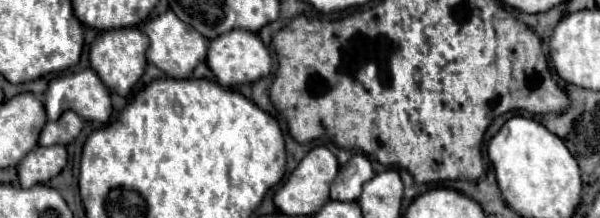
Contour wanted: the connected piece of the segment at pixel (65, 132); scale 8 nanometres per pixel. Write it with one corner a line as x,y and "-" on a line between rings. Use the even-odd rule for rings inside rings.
64,111
62,117
58,121
48,121
46,127
40,133
38,145
42,147
50,147
50,145
68,145
74,137
78,137
78,133
82,131
84,121
74,113
74,111

